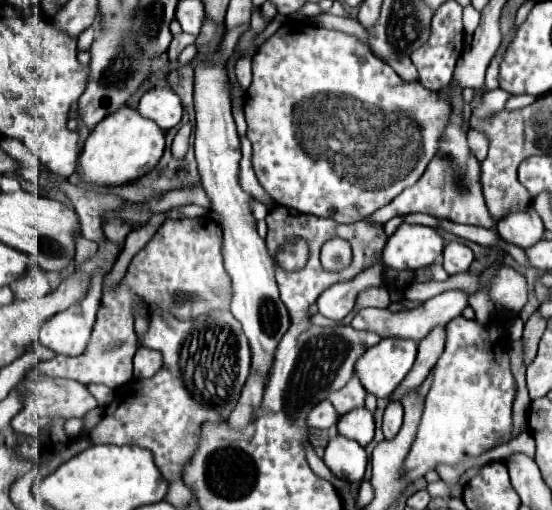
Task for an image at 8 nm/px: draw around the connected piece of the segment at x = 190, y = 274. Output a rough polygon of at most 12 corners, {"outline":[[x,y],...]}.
{"outline":[[212,218],[166,220],[104,288],[88,350],[36,370],[80,384],[132,380],[132,306],[176,318],[226,310]]}

